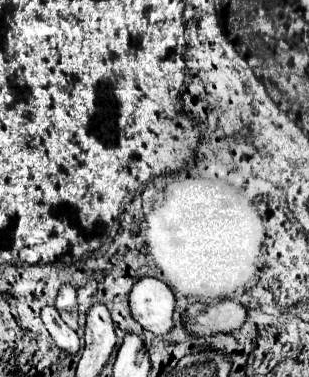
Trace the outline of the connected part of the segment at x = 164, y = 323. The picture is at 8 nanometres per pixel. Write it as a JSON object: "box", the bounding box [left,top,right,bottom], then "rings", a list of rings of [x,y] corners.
{"box":[129,278,175,334],"rings":[[[141,278],[131,294],[129,306],[133,318],[153,334],[167,334],[173,328],[175,296],[159,278]]]}

